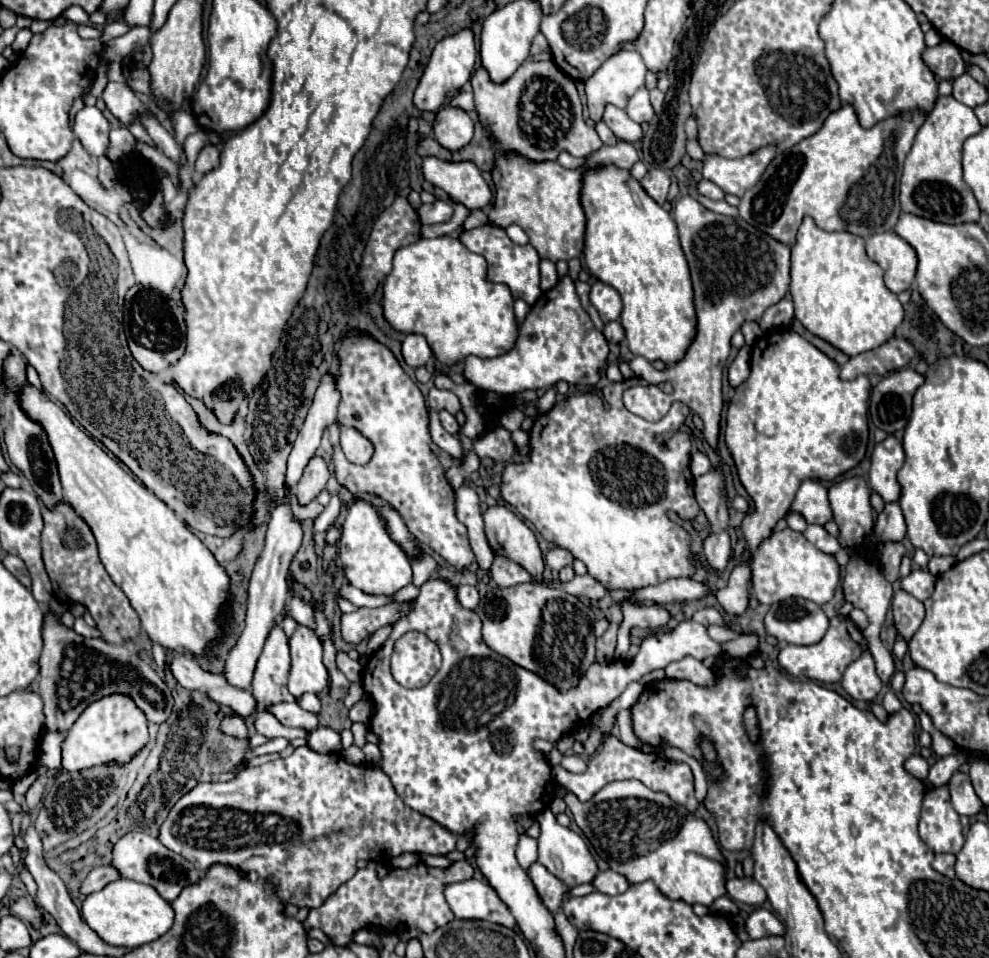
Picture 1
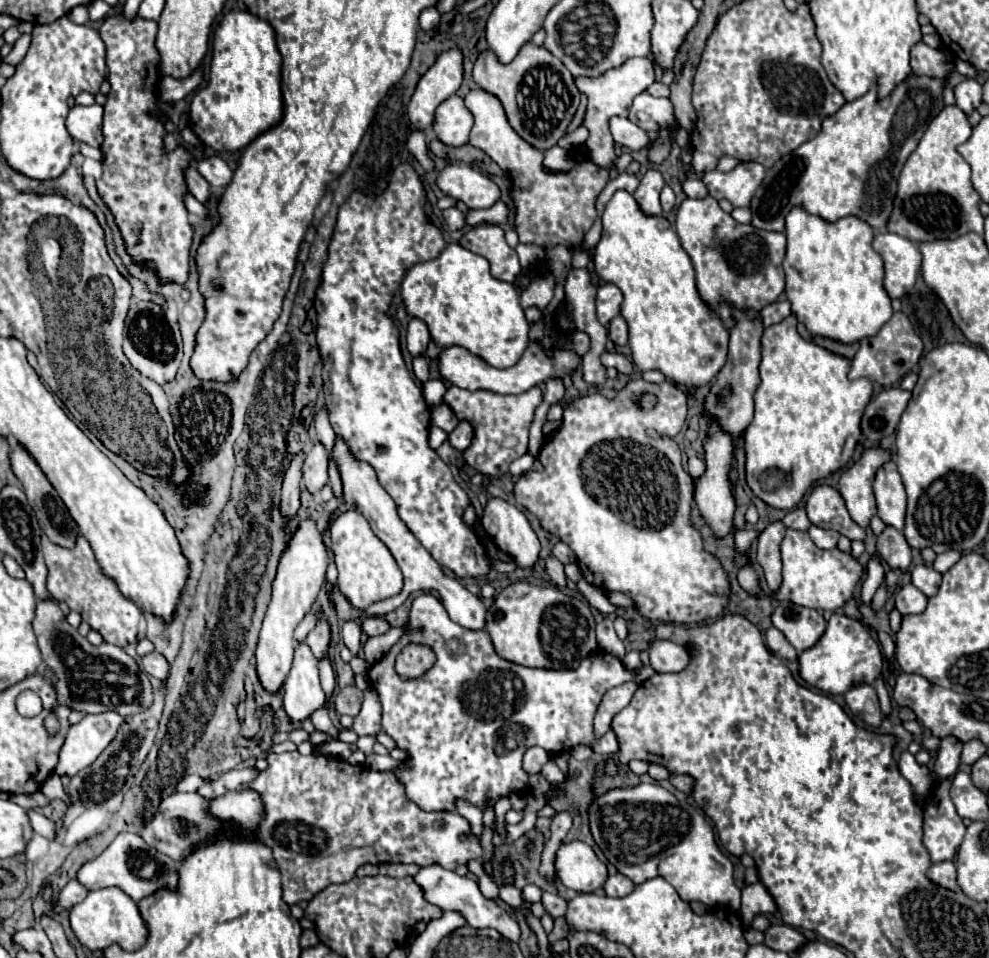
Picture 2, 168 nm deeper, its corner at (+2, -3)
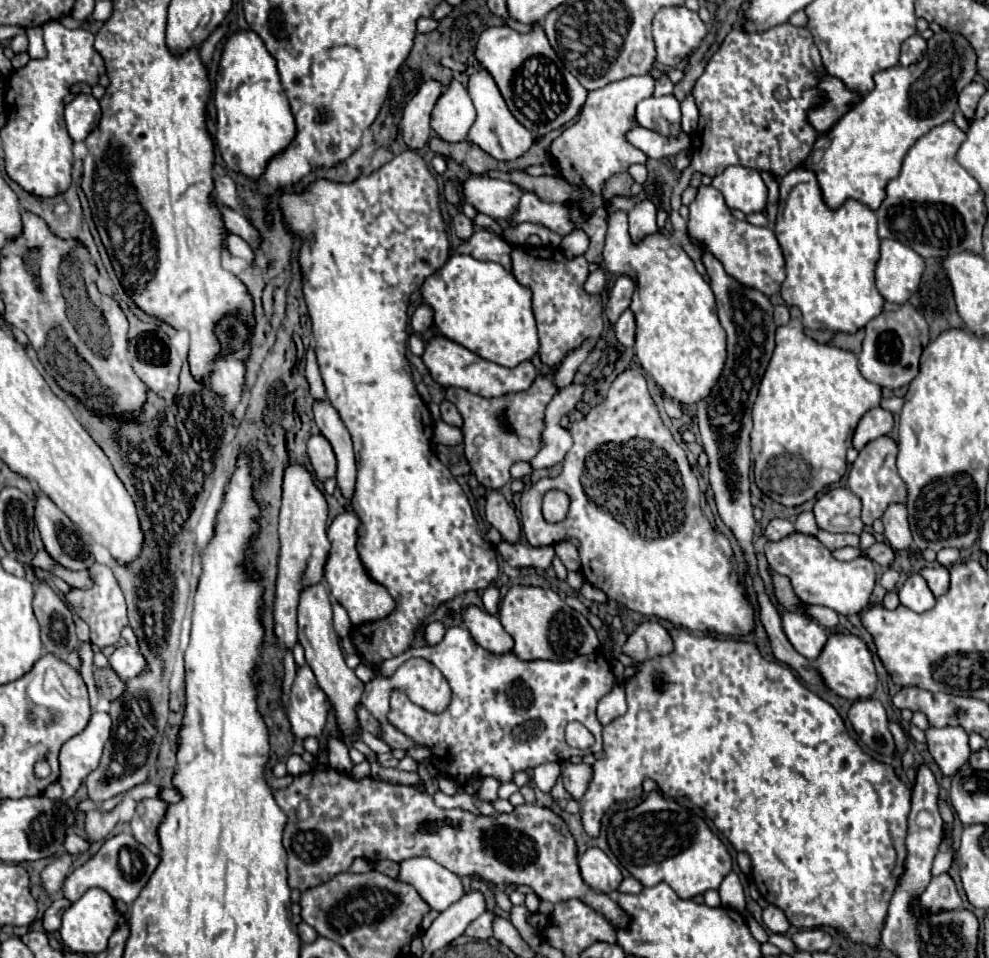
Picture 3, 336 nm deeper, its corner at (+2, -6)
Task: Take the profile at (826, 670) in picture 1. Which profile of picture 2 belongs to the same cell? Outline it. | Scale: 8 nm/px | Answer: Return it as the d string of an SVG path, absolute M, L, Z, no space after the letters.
M834 613L830 617L828 629L820 637L820 641L814 647L802 651L798 661L800 677L812 687L830 695L844 695L854 685L872 685L884 665L882 651L878 643L870 637L870 633L864 629L864 625L842 613Z

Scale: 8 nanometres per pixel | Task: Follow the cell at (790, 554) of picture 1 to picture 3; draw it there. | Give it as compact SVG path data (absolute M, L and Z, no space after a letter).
M794 532L782 538L780 542L768 542L766 558L774 572L790 578L796 596L806 604L828 606L842 616L860 614L868 606L868 598L872 594L876 574L872 560L866 556L858 556L852 562L840 562L814 536Z

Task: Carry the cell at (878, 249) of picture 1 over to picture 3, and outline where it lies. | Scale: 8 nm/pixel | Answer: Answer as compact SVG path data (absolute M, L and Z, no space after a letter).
M896 240L880 242L880 260L876 266L876 286L888 302L904 304L920 284L924 258L910 246Z

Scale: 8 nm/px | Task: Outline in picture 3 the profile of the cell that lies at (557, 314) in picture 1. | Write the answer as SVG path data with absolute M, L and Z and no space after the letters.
M436 336L426 344L422 360L428 366L432 378L440 386L444 386L444 388L448 388L448 386L464 388L464 390L468 390L472 394L478 394L478 396L484 396L484 398L496 398L496 396L524 392L532 386L532 382L538 376L538 368L532 364L532 360L526 360L526 362L518 364L516 368L504 368L504 366L498 366L490 360L480 358L478 354L470 352L468 348L448 340L444 336Z

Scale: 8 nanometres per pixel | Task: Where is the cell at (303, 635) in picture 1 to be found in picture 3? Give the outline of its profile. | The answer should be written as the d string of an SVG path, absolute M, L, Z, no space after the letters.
M308 664L298 668L296 680L292 684L288 720L296 738L320 736L326 724L326 694L320 690L316 676Z

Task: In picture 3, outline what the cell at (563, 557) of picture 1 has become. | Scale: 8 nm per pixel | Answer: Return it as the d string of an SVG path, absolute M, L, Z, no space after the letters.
M558 542L554 544L556 556L562 560L562 564L566 566L566 570L580 570L580 558L578 558L578 550L572 542Z

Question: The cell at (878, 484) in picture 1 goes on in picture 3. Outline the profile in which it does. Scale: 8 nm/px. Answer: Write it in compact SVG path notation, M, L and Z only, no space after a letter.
M894 502L884 510L882 524L884 524L884 536L888 538L888 542L894 550L910 548L912 534L910 534L910 528L908 528L906 506L902 502Z

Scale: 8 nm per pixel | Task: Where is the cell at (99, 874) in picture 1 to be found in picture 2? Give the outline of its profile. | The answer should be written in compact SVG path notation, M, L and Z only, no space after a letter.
M72 879L72 881L58 893L58 899L56 899L54 905L52 905L52 913L60 913L60 911L66 911L66 909L72 909L72 907L78 905L86 895L88 895L88 891L86 891L76 879Z

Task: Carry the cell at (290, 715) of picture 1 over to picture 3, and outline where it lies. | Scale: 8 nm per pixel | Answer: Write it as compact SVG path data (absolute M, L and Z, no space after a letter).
M120 646L110 656L110 666L120 674L120 678L134 678L146 672L146 658L132 646Z

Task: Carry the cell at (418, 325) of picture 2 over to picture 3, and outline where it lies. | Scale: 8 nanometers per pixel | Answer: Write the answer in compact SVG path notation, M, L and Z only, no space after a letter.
M426 304L418 306L418 308L416 308L416 312L412 314L410 324L412 324L412 328L414 328L414 332L416 332L416 334L426 332L426 330L432 326L432 310L430 310Z

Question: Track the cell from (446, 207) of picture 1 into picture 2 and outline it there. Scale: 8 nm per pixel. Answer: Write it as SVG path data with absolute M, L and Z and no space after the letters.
M454 207L454 209L446 209L446 211L444 211L444 219L446 219L446 223L448 223L448 227L450 227L452 231L458 231L458 229L466 227L466 217L464 217L464 213L458 211L456 207Z

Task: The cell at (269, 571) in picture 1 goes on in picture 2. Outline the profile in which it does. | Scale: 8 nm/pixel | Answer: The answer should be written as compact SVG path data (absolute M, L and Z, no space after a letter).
M298 455L286 475L284 475L284 483L282 483L282 491L280 491L280 499L282 499L282 505L280 505L280 511L290 517L298 511L300 507L300 479L302 479L302 463L304 463L304 455Z

